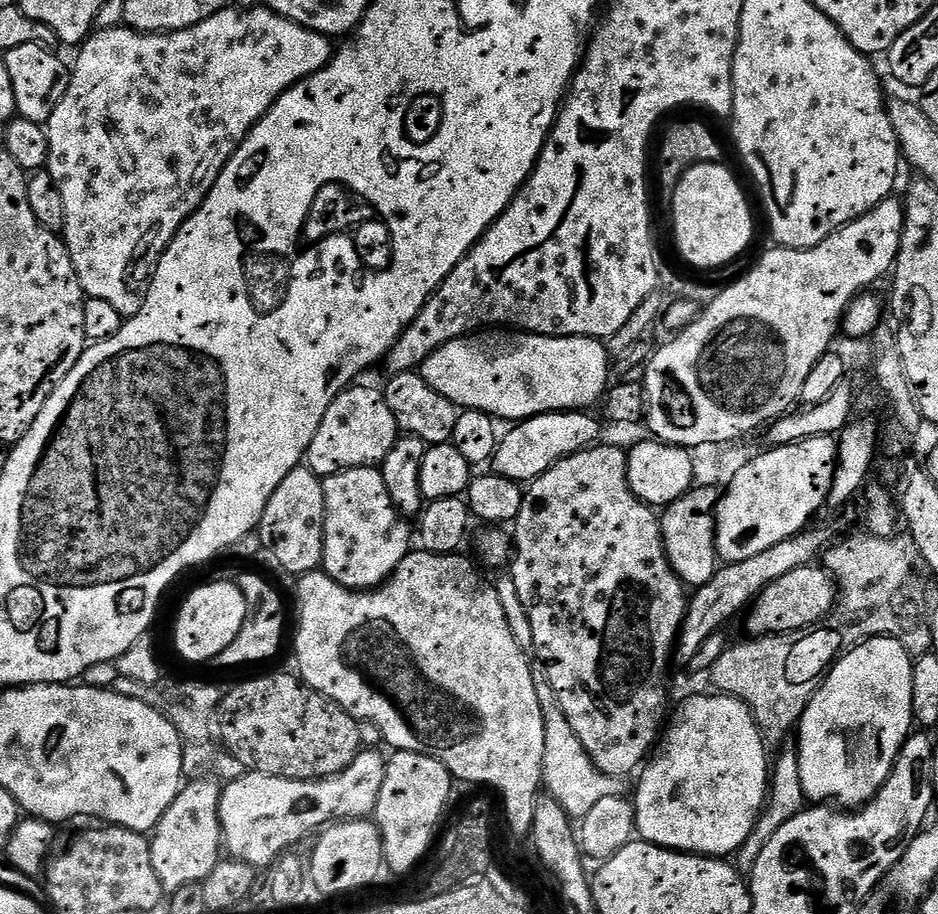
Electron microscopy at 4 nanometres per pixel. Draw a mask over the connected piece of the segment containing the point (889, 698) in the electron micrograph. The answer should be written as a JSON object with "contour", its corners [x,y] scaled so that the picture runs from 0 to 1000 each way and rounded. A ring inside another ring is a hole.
{"contour":[[[933,696],[903,710],[887,728],[883,739],[866,757],[866,766],[859,772],[857,784],[851,793],[853,846],[857,870],[862,876],[890,877],[901,885],[913,886],[934,873],[936,864],[940,864],[940,860],[949,851],[951,839],[955,837],[955,830],[959,828],[974,796],[973,725],[973,719],[964,710],[962,702],[948,696]]]}

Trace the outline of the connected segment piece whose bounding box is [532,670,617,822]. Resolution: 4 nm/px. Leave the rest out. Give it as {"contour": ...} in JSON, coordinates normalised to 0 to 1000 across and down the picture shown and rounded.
{"contour":[[[568,734],[569,755],[574,755],[574,772],[578,772],[578,786],[580,787],[580,798],[582,799],[582,816],[580,817],[580,828],[578,829],[578,862],[581,868],[612,899],[620,898],[625,891],[629,891],[630,884],[635,879],[642,877],[642,873],[650,873],[657,865],[658,854],[651,849],[642,847],[638,838],[625,825],[625,816],[616,812],[612,799],[608,799],[608,790],[603,790],[603,781],[599,781],[599,772],[595,772],[595,764],[591,764],[591,755],[584,745],[583,734]]]}

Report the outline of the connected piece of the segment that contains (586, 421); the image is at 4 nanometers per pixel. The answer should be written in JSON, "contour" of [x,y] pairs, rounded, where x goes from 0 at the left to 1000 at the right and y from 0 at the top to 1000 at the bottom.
{"contour":[[[626,450],[583,451],[577,455],[566,455],[564,460],[547,463],[542,474],[532,478],[529,497],[522,508],[528,520],[538,521],[551,527],[572,525],[586,510],[591,510],[600,499],[629,490],[641,480],[640,464]]]}

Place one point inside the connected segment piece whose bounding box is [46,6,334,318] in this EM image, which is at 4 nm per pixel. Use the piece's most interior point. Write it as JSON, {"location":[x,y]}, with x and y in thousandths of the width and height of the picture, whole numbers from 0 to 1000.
{"location":[159,130]}

